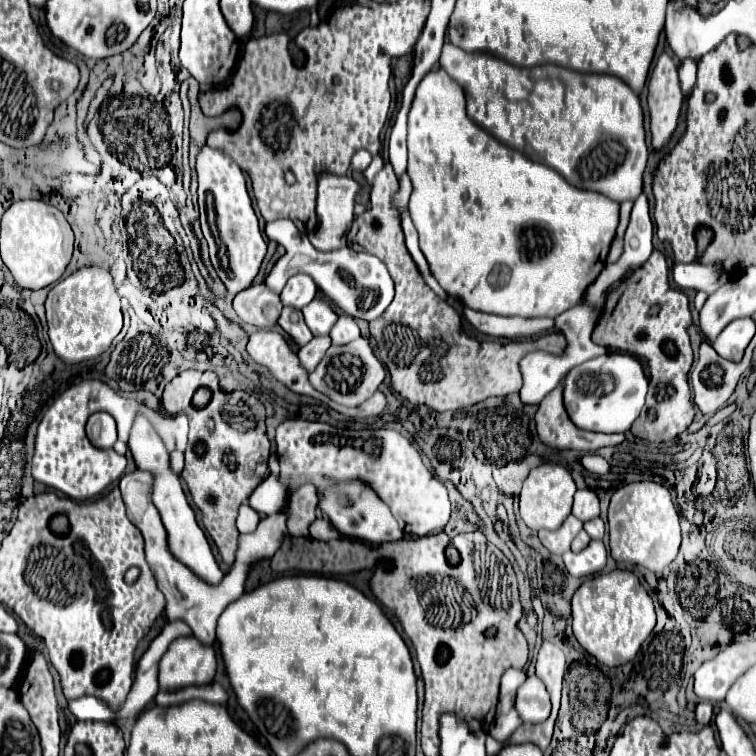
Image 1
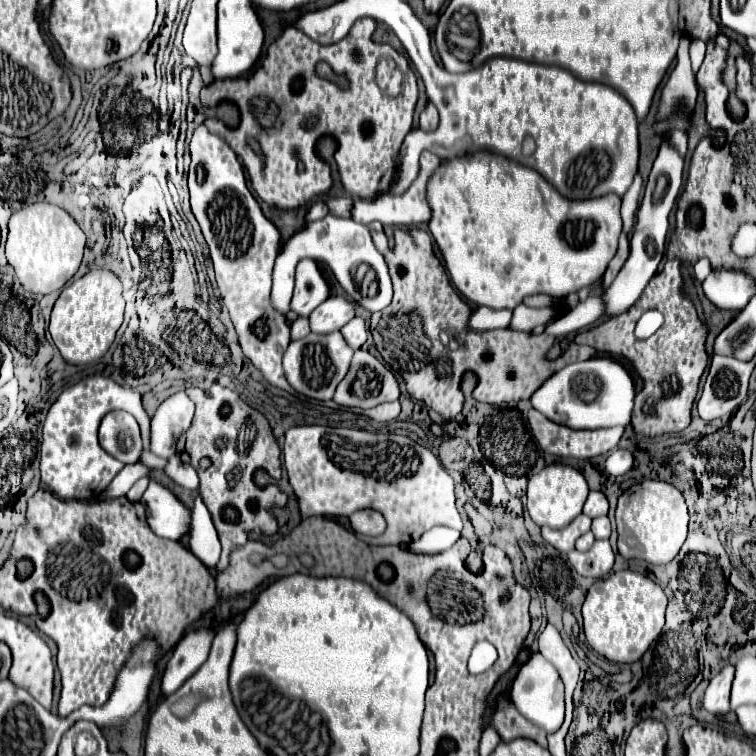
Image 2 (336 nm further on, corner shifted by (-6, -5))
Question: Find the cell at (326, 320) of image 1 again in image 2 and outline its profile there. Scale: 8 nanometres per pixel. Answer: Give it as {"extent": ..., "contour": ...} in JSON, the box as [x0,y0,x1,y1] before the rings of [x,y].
{"extent":[311,296,355,334],"contour":[[[331,296],[325,304],[319,304],[317,310],[311,312],[311,332],[315,334],[331,334],[347,324],[355,316],[353,304],[343,296]]]}

